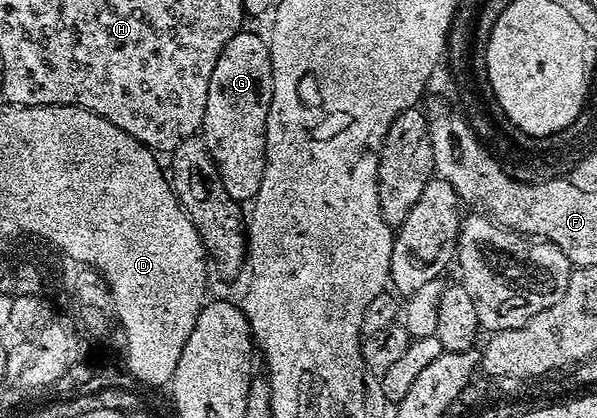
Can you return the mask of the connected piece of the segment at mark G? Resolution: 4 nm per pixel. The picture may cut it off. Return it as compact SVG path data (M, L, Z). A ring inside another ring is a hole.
M239 31L220 51L216 68L208 82L208 104L204 107L204 119L200 136L206 142L206 150L220 171L224 191L239 203L253 202L260 191L260 179L264 179L266 166L266 128L268 111L272 107L272 59L267 38L258 33Z

